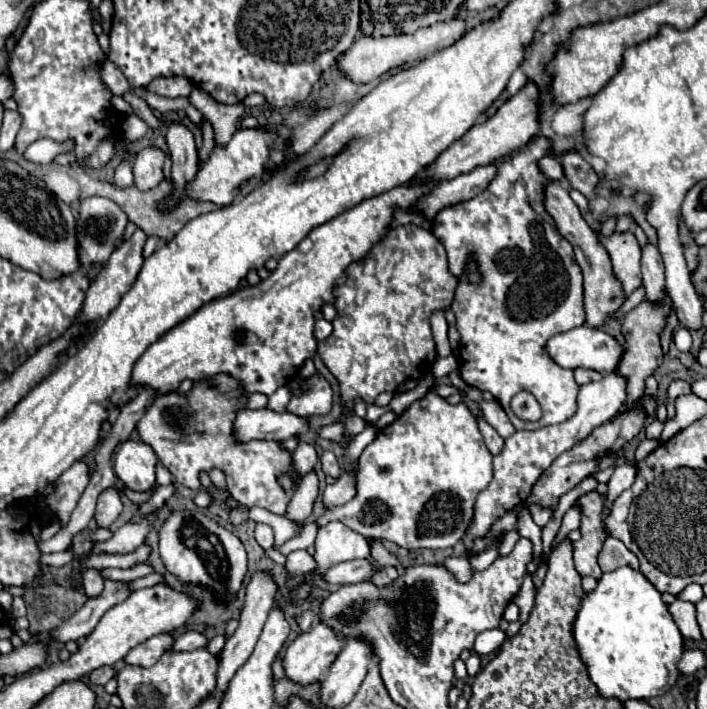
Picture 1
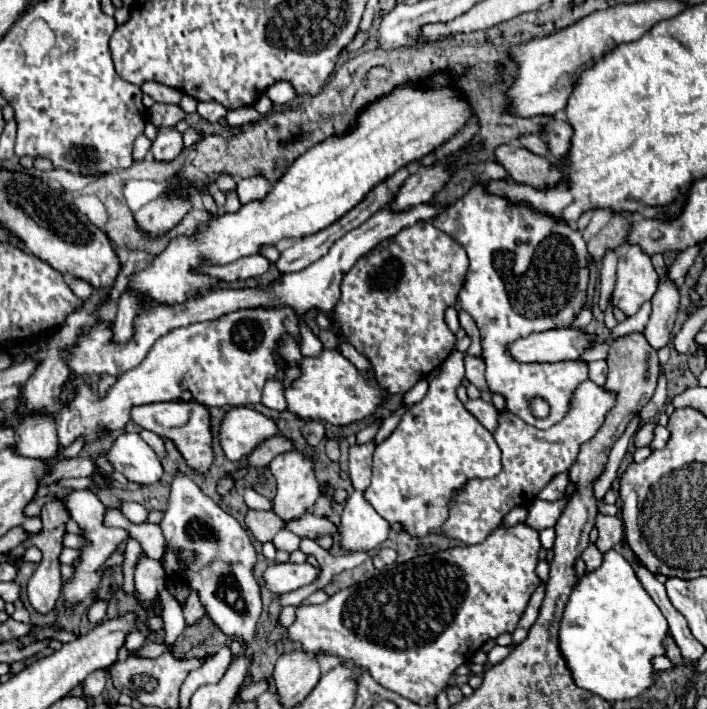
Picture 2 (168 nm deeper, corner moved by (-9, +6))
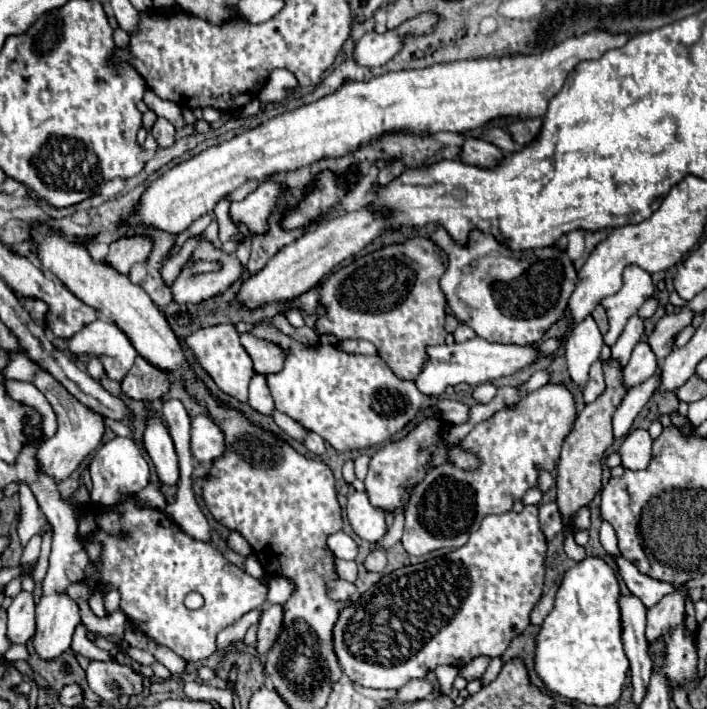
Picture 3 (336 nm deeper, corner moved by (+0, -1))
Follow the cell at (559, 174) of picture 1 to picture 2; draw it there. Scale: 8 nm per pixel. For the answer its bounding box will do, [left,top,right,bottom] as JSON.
[517,134,547,156]

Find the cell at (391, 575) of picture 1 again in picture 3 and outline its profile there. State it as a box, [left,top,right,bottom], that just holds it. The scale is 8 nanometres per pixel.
[364,551,386,571]

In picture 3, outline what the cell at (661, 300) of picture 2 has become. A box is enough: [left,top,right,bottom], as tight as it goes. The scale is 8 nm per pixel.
[624,341,658,387]

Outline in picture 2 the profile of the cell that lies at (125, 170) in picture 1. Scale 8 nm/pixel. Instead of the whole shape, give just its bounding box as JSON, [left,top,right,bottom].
[133,134,151,160]

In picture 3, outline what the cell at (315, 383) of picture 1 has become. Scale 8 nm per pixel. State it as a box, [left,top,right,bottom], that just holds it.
[252,323,470,451]

